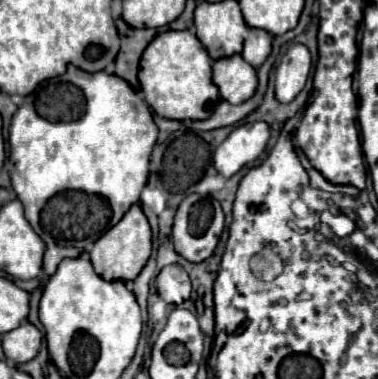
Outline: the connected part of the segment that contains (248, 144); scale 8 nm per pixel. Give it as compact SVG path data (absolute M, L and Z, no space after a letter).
M246 122L234 128L214 152L216 170L230 178L248 162L254 162L266 148L270 130L266 122Z

